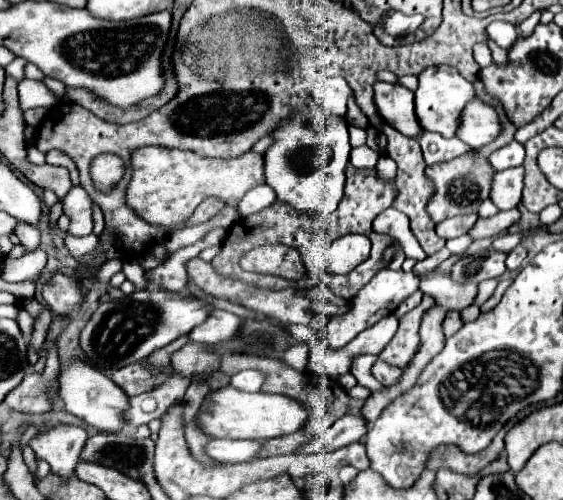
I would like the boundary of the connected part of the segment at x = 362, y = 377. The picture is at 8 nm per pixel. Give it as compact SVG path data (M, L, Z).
M358 356L358 358L354 360L352 368L350 368L350 372L356 376L358 384L364 386L364 388L368 388L370 392L382 390L382 384L370 374L370 370L372 370L372 366L374 366L376 360L378 360L378 356Z

